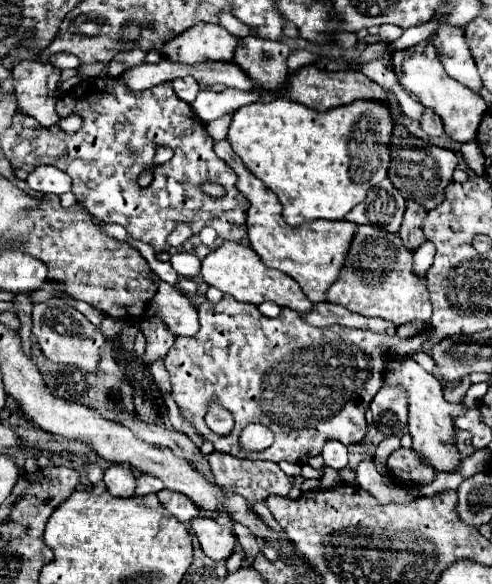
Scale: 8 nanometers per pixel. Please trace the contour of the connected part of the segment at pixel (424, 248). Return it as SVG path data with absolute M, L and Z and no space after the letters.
M426 239L426 241L416 249L416 263L414 263L416 273L420 273L420 275L426 277L426 271L428 271L428 267L432 265L432 259L434 259L434 247L432 247L432 243Z

